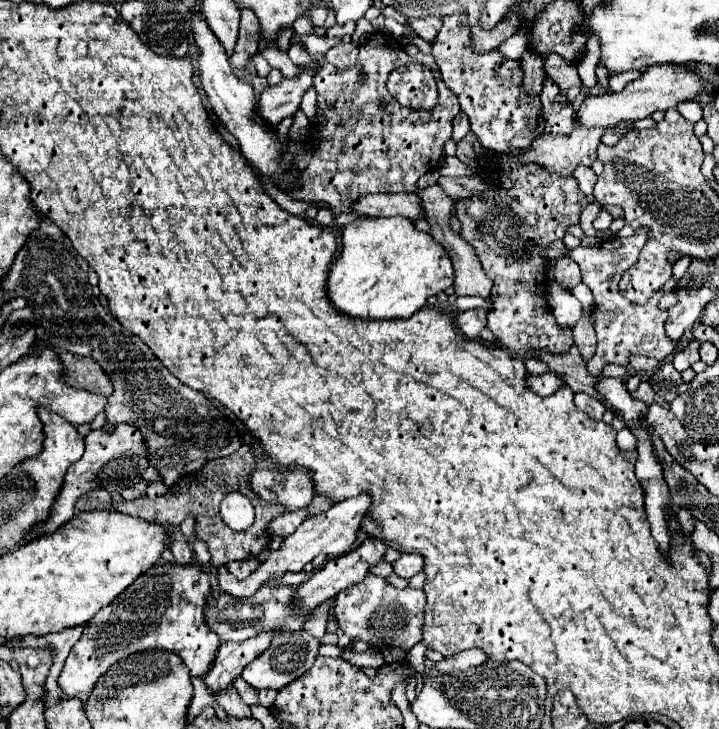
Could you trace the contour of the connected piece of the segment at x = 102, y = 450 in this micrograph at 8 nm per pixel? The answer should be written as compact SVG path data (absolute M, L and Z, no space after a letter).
M115 424L113 430L91 430L85 438L85 454L81 460L77 460L69 472L65 474L63 488L59 492L57 504L53 506L53 512L49 520L41 526L41 534L55 532L61 524L69 522L73 518L73 508L79 496L85 496L87 492L105 488L109 494L117 496L131 484L141 480L141 472L149 468L149 458L147 458L147 444L141 434L141 430L135 424Z

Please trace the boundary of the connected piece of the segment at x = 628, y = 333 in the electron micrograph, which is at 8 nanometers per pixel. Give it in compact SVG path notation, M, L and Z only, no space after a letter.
M641 228L635 230L631 238L611 238L603 242L603 246L593 246L593 248L579 246L571 250L571 258L581 266L583 282L591 288L595 296L593 316L595 316L595 330L597 330L597 352L587 362L587 372L593 376L599 376L603 368L609 364L629 366L631 356L647 356L647 358L663 360L677 348L677 344L667 340L665 336L663 324L669 318L669 312L659 308L659 298L663 292L657 292L643 306L631 304L619 292L621 276L637 262L637 256L645 242L647 242L647 232L645 228Z

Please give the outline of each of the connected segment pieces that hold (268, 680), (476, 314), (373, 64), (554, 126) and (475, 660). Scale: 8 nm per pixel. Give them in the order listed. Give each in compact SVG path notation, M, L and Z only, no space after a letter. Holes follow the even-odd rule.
M299 630L299 632L283 632L283 634L277 634L269 648L263 650L249 666L245 666L243 670L243 678L257 690L263 690L263 688L273 688L273 690L279 690L287 684L291 684L295 678L301 678L303 674L309 672L309 668L313 666L315 658L317 658L317 652L319 652L319 638L315 638L313 634L307 634L305 630Z
M473 308L473 310L459 312L457 326L467 338L475 340L475 338L479 338L481 330L485 328L485 316L487 316L487 310L483 310L483 308Z
M373 32L361 46L359 46L359 58L357 64L349 70L339 70L333 64L325 60L321 64L321 72L317 74L317 82L313 82L317 90L317 108L321 112L319 128L313 132L313 158L309 166L303 170L305 176L305 188L293 196L295 200L305 202L327 202L333 210L333 214L349 212L351 200L369 194L369 192L387 192L387 194L401 194L401 192L417 192L417 180L433 168L437 168L439 158L443 156L443 144L447 138L451 138L451 120L455 114L461 112L457 96L447 88L447 84L441 80L439 68L431 54L417 54L415 58L407 56L405 50L399 46L399 42L385 34L385 32ZM411 62L419 62L423 66L429 66L435 74L437 88L439 88L439 104L433 110L411 110L403 108L395 98L387 92L387 78L389 72L393 72L397 66L405 66Z
M545 76L543 78L543 90L539 94L543 112L545 112L545 132L547 134L565 134L573 130L573 106L557 102L557 96L561 94L559 86Z
M463 650L451 658L445 658L441 662L435 664L435 668L441 672L441 674L453 674L453 672L463 672L467 668L473 668L473 666L479 666L487 660L485 652L481 650Z

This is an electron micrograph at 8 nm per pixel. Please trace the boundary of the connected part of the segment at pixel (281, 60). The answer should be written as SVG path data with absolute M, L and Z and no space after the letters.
M265 46L261 52L259 52L271 68L279 68L283 72L283 76L295 76L297 74L297 66L289 60L287 52L279 50L277 46Z

